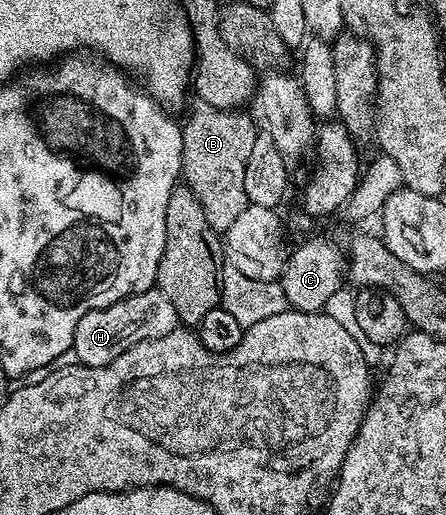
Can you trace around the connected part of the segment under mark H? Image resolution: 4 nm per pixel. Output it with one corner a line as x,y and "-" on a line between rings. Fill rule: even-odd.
157,288
130,294
105,308
85,312
77,320
77,332
73,332
73,354
85,366
107,366
117,356
145,340
157,340
157,336
169,336
180,325
173,304

